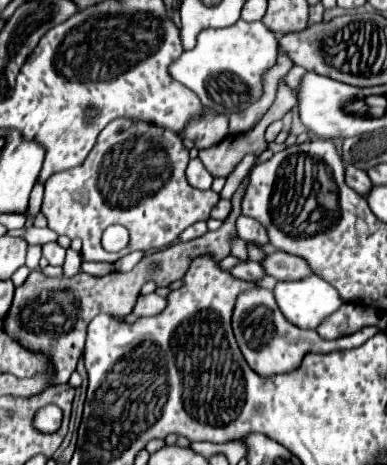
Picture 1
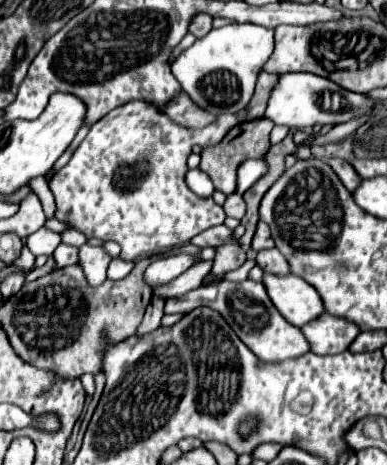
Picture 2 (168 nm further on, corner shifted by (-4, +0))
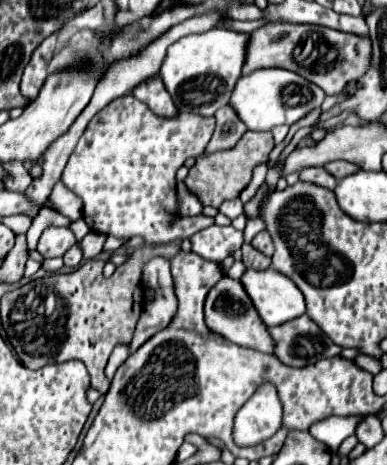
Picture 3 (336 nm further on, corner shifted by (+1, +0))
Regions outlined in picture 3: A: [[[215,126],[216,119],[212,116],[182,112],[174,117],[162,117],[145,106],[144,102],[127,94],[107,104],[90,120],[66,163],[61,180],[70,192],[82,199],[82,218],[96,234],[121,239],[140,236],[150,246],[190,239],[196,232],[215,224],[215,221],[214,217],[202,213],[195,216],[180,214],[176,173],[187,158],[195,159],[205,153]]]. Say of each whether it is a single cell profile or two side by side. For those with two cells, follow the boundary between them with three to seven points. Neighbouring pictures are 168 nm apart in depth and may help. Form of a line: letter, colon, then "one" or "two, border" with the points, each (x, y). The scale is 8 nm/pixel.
A: one

